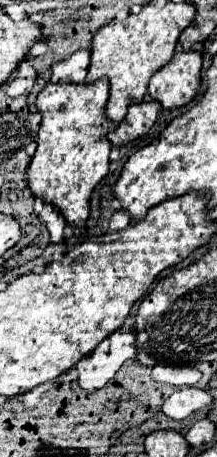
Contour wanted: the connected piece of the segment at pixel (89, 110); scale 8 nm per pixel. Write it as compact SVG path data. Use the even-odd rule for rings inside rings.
M96 80L94 84L46 84L38 94L38 110L42 112L42 124L38 130L38 148L28 166L26 186L36 198L56 206L70 226L82 228L90 216L92 190L108 174L110 166L110 142L108 134L118 124L108 122L104 108L108 102L108 80Z

